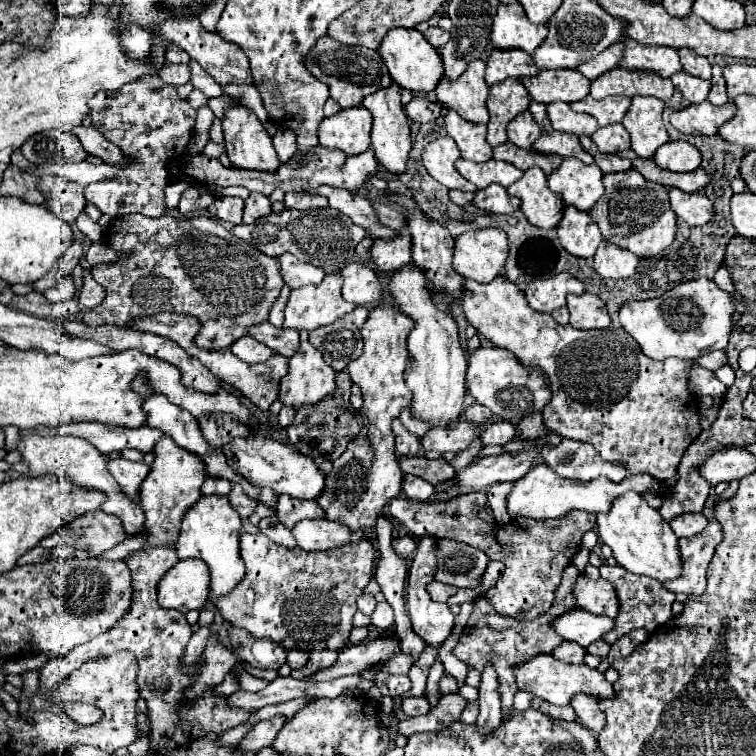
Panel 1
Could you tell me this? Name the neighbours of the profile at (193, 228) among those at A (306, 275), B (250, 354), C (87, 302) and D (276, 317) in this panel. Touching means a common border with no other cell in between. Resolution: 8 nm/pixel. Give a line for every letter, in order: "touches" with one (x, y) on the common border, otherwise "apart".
A: touches (279, 270)
B: touches (238, 338)
C: touches (102, 287)
D: touches (274, 303)

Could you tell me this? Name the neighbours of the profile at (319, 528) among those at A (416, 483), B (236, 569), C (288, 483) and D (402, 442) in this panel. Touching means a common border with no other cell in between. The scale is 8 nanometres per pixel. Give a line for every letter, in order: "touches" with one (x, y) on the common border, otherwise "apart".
A: apart
B: apart
C: apart
D: apart

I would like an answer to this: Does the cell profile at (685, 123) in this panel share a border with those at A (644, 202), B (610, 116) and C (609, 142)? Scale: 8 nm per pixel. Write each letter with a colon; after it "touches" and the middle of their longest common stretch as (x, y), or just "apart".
A: apart
B: apart
C: apart

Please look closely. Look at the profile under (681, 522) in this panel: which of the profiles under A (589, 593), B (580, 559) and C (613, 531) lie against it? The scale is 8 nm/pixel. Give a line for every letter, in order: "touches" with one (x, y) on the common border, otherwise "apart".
A: apart
B: apart
C: touches (673, 531)

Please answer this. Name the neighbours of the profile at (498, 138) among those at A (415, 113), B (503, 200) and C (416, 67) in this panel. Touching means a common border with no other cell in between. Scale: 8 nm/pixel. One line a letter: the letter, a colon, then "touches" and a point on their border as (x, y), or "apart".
A: apart
B: apart
C: apart

